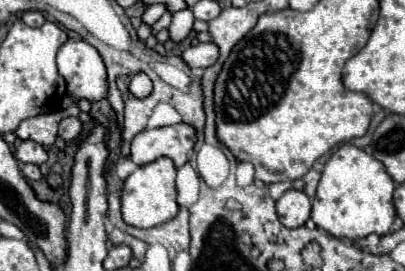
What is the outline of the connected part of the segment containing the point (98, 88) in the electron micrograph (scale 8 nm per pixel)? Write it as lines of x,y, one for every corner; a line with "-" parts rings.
68,39
60,47
56,61
60,75
66,79
66,91
72,93
72,97
62,99
62,107
72,105
80,97
88,101
106,97
106,67
90,43
84,39

